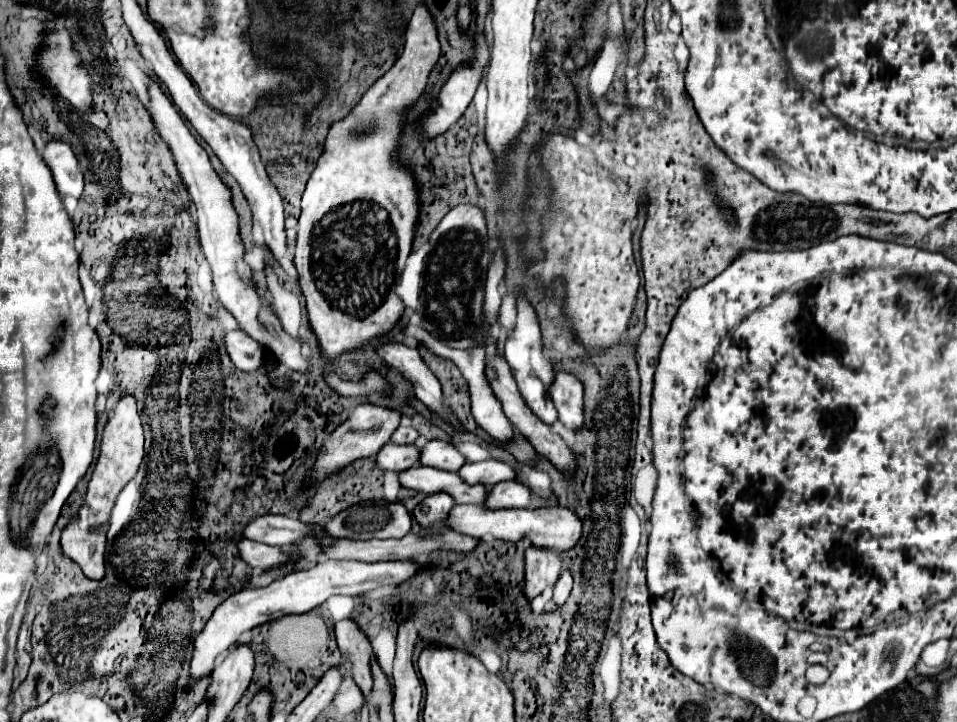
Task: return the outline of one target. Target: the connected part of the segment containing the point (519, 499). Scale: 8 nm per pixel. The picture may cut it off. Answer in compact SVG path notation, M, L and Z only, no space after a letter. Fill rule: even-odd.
M502 481L488 487L488 497L484 507L490 509L512 509L512 507L526 507L530 503L530 491L518 481Z

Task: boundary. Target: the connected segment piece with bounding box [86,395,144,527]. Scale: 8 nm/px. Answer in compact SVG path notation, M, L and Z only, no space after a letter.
M122 395L118 405L110 411L108 423L102 433L100 457L96 461L94 473L88 483L86 501L90 503L90 515L88 515L90 527L102 527L108 523L114 501L118 493L124 489L124 485L136 475L142 455L144 455L144 429L142 429L142 421L136 409L136 399L132 395Z

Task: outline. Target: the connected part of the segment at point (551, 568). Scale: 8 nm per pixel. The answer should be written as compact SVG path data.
M530 545L526 549L526 595L528 599L542 593L548 585L556 583L560 575L562 559L550 549L540 549Z

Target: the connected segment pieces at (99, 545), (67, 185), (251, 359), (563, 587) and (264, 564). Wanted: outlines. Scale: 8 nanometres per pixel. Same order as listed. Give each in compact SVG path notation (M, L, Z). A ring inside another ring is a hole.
M80 515L70 517L68 525L62 529L60 537L62 553L74 559L90 579L104 577L104 545L106 545L106 527L82 529Z
M50 141L44 149L44 161L52 171L56 189L60 197L76 197L80 199L84 191L84 173L74 157L72 149L62 141Z
M228 331L224 335L224 345L232 363L242 371L256 369L264 363L266 349L252 337L248 337L244 331Z
M566 569L564 575L560 577L560 581L558 581L556 587L554 587L554 601L556 601L558 605L562 605L562 603L566 601L566 597L570 595L570 591L572 591L572 575L570 575L570 571Z
M238 539L238 555L252 571L268 571L286 561L286 553L280 547L270 547L250 539Z

